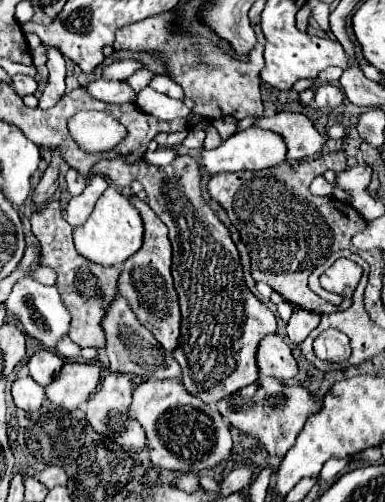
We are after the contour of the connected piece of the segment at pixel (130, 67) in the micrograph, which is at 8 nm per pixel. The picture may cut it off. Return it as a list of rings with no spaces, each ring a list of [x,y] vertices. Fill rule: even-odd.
[[[117,59],[117,61],[109,63],[103,69],[103,79],[119,79],[119,81],[125,81],[133,73],[137,73],[139,69],[143,69],[143,65],[139,61],[135,61],[135,59]]]

